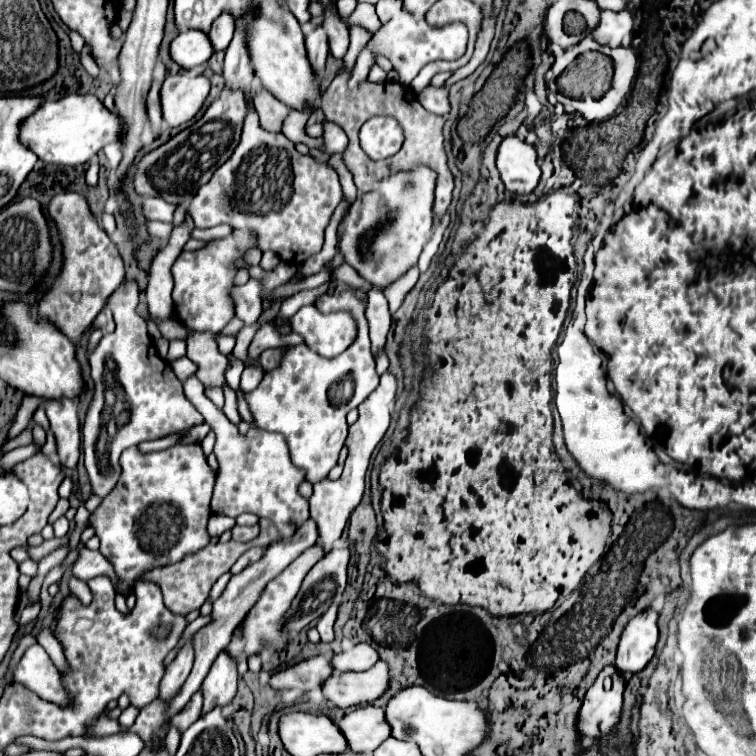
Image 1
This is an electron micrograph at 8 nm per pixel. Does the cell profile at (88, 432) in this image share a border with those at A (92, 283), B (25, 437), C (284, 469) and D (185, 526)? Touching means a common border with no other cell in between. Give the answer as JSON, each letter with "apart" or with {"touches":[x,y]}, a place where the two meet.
{"A":{"touches":[112,293]},"B":"apart","C":{"touches":[192,403]},"D":{"touches":[120,468]}}

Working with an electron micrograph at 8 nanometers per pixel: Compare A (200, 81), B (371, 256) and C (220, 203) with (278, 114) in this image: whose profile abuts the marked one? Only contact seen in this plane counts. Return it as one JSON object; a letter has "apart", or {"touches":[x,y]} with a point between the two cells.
{"A":"apart","B":"apart","C":{"touches":[261,126]}}

